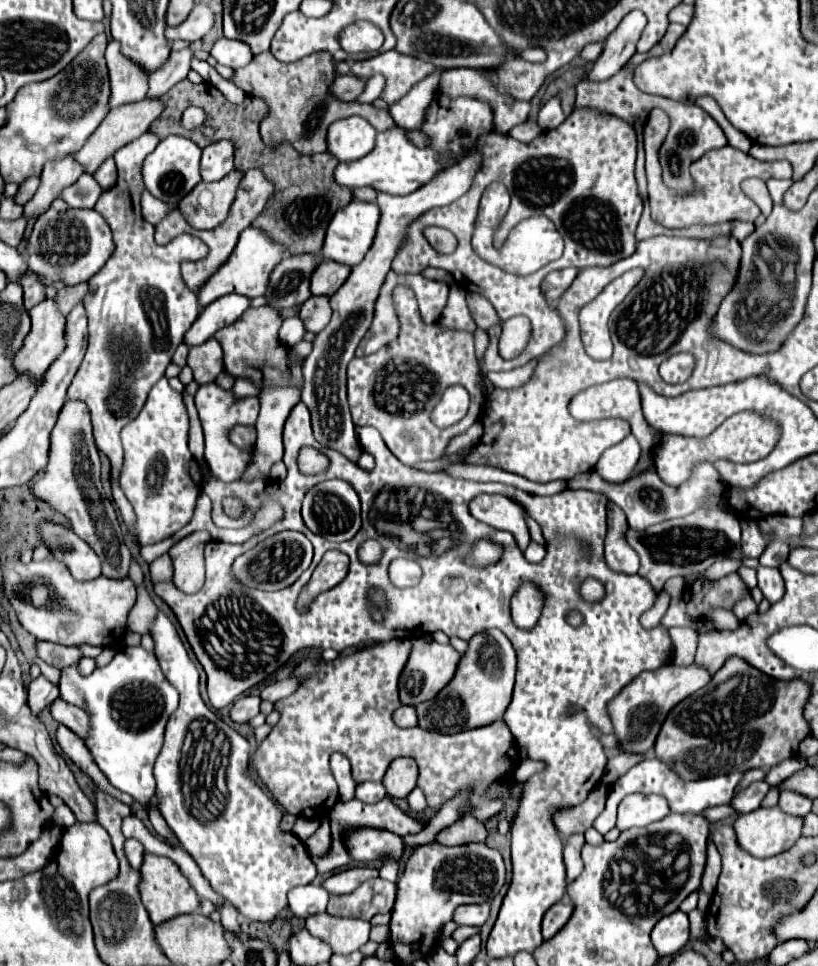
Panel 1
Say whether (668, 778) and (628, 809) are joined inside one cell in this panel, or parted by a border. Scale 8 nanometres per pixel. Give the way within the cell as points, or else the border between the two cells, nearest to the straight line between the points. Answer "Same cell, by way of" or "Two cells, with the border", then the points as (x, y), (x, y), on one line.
Two cells, with the border (616, 827), (616, 815), (618, 814), (619, 804), (629, 794), (639, 793), (642, 795), (662, 796), (665, 798), (666, 803), (668, 803), (670, 813)

